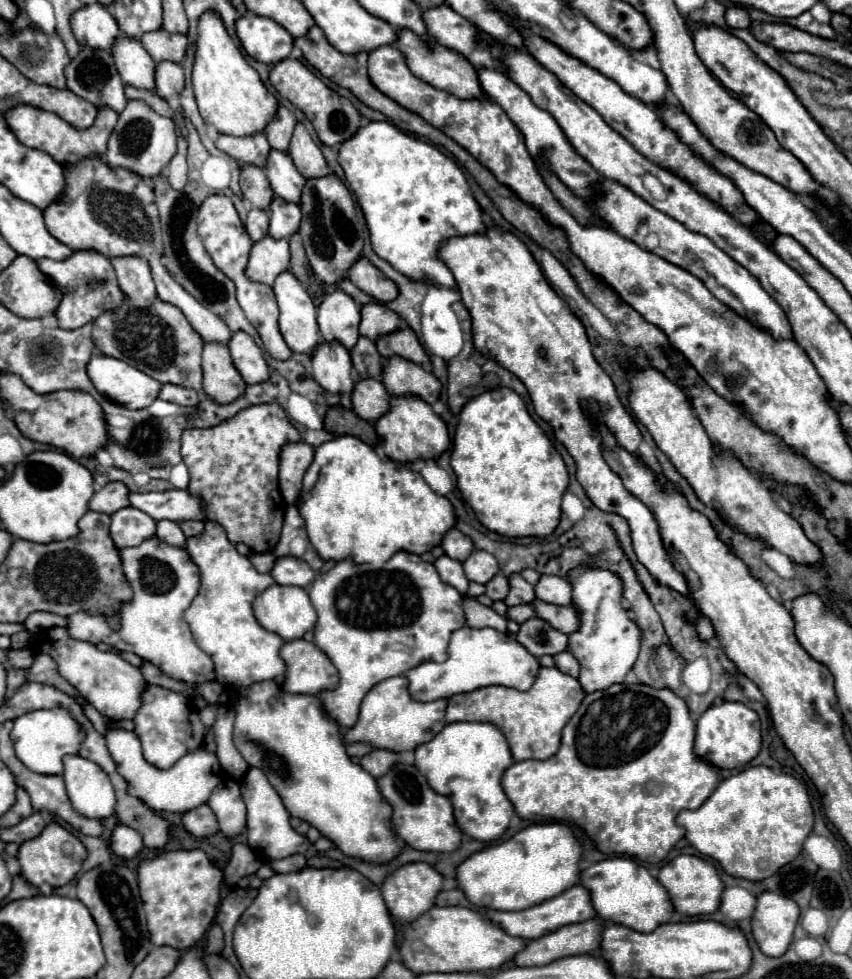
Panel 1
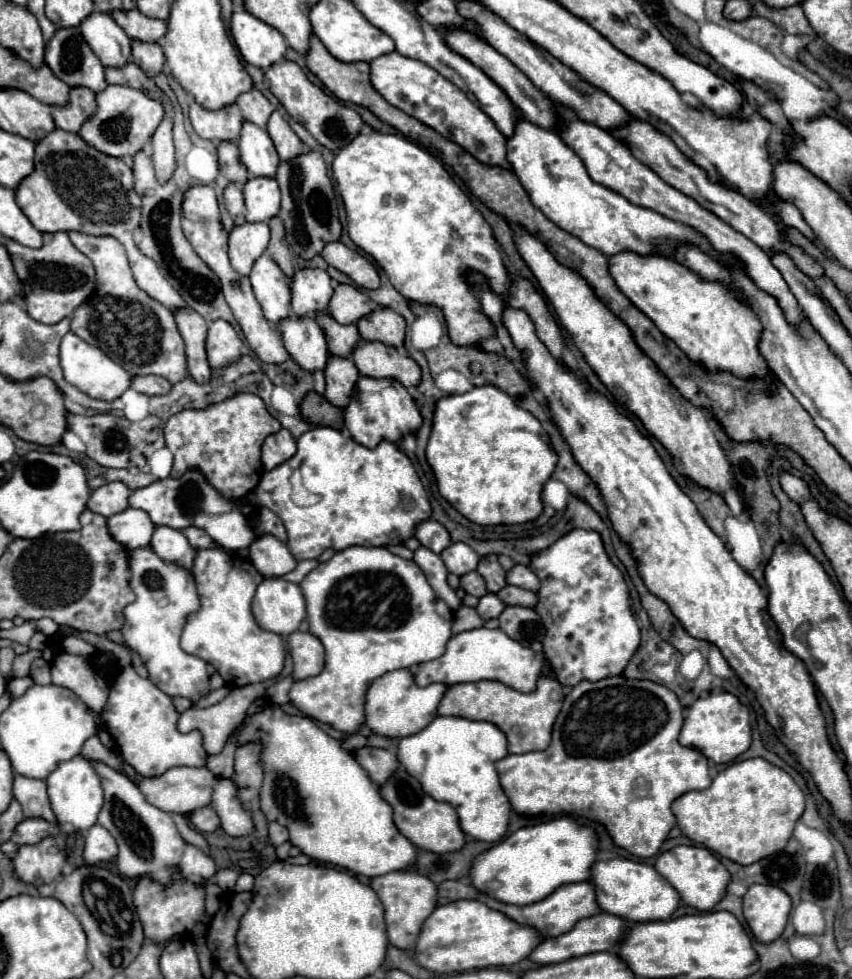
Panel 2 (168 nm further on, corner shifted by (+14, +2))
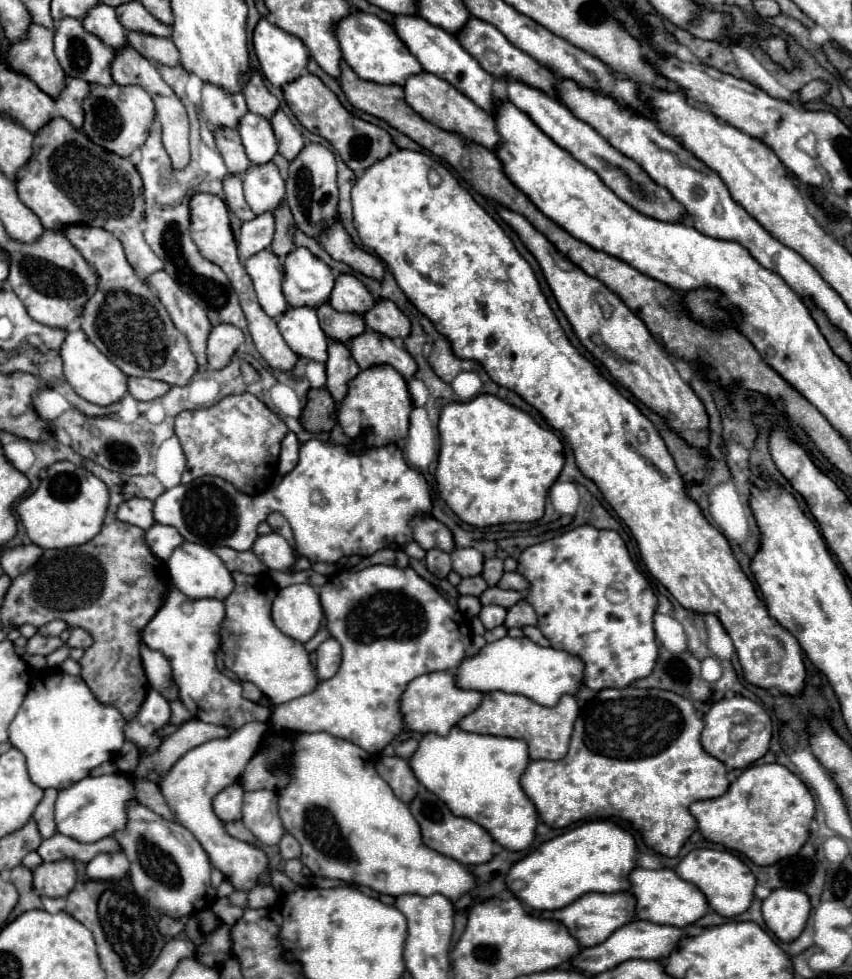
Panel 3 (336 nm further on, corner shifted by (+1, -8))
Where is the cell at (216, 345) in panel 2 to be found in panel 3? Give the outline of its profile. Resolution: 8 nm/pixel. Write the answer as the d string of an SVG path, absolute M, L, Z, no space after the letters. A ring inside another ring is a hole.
M219 323L211 329L209 339L207 339L207 365L209 369L223 369L237 347L245 341L245 335L241 329L235 325L225 325Z

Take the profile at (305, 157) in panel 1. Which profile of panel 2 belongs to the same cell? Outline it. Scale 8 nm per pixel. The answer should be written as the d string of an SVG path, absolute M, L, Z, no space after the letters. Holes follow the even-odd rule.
M274 111L268 121L268 135L272 137L274 147L282 161L292 161L294 157L304 153L302 141L298 139L298 135L290 129L288 121L278 111Z

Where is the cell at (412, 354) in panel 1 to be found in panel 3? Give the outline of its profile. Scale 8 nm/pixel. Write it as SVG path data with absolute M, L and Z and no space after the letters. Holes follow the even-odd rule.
M379 299L369 311L363 313L365 325L381 335L387 337L401 337L405 339L411 331L409 319L403 315L403 311L389 299Z

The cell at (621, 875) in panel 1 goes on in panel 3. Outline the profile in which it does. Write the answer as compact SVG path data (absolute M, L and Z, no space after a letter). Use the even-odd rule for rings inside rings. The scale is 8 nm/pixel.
M633 869L629 875L631 891L637 897L637 917L659 923L659 925L675 925L675 927L687 927L693 925L697 919L701 919L709 911L709 903L689 881L683 881L673 869Z

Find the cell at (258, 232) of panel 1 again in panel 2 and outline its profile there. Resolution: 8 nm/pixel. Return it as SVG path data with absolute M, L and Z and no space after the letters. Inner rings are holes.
M230 183L224 191L224 205L230 213L230 217L234 219L234 225L244 225L246 217L244 217L244 195L242 195L242 187L238 183Z

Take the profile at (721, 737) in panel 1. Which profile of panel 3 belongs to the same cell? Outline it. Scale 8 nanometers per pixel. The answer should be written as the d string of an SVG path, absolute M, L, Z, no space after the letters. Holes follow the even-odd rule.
M735 695L731 699L721 699L711 705L709 713L705 715L701 745L709 755L725 763L727 769L745 769L769 751L771 733L773 733L771 719L763 711L763 707L747 697Z

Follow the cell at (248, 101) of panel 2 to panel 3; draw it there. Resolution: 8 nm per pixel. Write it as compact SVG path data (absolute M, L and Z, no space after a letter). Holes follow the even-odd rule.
M249 69L249 81L243 89L243 95L249 111L263 115L265 119L269 119L279 109L279 99L265 87L261 75L255 69Z

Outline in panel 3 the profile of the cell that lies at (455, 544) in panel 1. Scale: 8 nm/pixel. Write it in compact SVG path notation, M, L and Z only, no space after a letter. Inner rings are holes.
M413 517L409 521L409 527L413 531L413 539L425 549L443 549L453 551L453 535L451 531L437 521L435 517Z

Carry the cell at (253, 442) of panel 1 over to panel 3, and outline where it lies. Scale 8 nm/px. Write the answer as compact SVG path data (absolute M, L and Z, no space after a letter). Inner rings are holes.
M251 393L223 397L207 409L181 411L175 417L175 435L187 457L187 469L181 481L191 483L195 477L217 475L233 483L239 491L257 495L275 475L281 439L287 431L285 423Z

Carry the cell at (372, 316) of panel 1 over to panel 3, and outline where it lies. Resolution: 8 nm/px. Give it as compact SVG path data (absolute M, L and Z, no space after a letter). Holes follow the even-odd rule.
M341 273L335 279L335 287L331 291L329 303L337 311L347 311L347 313L355 311L355 313L363 315L363 311L367 311L367 307L371 307L371 303L375 303L375 299L371 297L367 287L355 275Z

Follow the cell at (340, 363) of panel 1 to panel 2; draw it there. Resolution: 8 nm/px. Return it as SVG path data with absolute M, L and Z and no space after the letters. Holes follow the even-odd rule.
M290 317L278 325L290 357L308 373L324 371L328 363L326 337L312 317Z

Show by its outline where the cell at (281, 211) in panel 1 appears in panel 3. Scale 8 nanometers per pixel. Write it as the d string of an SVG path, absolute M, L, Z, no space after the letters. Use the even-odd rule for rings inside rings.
M273 161L263 165L249 165L243 173L243 193L255 215L273 211L285 199L285 181L281 179Z

